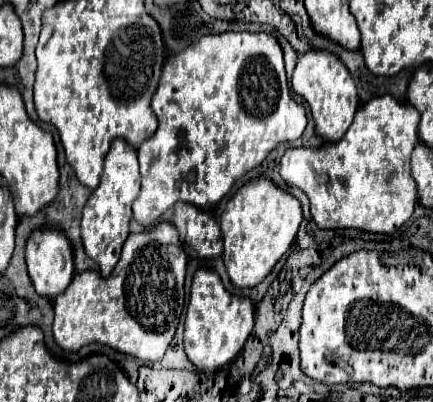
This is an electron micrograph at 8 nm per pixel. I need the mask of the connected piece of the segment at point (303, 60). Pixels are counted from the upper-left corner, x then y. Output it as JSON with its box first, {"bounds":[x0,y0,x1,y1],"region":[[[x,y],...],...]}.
{"bounds":[291,51,359,143],"region":[[[309,51],[299,57],[291,83],[293,83],[293,91],[301,95],[311,107],[315,133],[325,141],[333,141],[333,143],[339,141],[349,129],[349,125],[353,123],[355,111],[359,109],[357,87],[347,67],[333,53]]]}

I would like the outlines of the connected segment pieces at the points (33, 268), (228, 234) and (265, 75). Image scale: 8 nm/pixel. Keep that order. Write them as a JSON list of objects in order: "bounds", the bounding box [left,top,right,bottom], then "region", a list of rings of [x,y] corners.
[{"bounds":[25,229,75,299],"region":[[[57,229],[35,231],[27,241],[25,261],[27,261],[29,277],[35,285],[35,291],[43,297],[51,297],[51,299],[57,297],[59,293],[63,293],[69,287],[69,281],[73,281],[73,275],[75,275],[73,251],[71,251],[71,245],[63,231],[57,231]]]},{"bounds":[219,177,301,287],"region":[[[257,177],[245,183],[225,205],[225,211],[219,219],[225,251],[223,261],[231,283],[235,287],[255,287],[259,285],[277,261],[291,249],[295,243],[297,229],[301,225],[301,205],[299,199],[279,189],[273,181],[265,177]]]},{"bounds":[133,33,307,227],"region":[[[221,33],[221,35],[207,35],[201,41],[197,41],[195,45],[189,45],[185,51],[170,56],[163,67],[161,73],[161,81],[159,87],[153,95],[153,111],[159,119],[159,127],[155,131],[153,137],[149,137],[145,143],[141,143],[141,147],[137,149],[139,155],[139,165],[141,165],[141,193],[139,197],[133,201],[133,219],[145,227],[155,225],[157,219],[169,209],[173,207],[177,201],[183,203],[191,203],[197,205],[201,209],[209,209],[215,203],[219,203],[229,191],[231,187],[237,183],[237,179],[241,179],[247,171],[251,171],[253,167],[261,165],[263,159],[279,145],[285,141],[295,141],[303,135],[305,125],[307,125],[307,117],[305,117],[305,107],[297,101],[293,101],[291,93],[289,93],[289,85],[287,85],[287,73],[285,73],[285,65],[283,65],[283,51],[277,43],[277,39],[273,35],[267,33]]]}]

